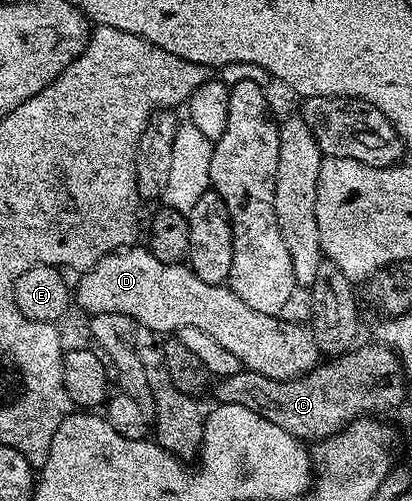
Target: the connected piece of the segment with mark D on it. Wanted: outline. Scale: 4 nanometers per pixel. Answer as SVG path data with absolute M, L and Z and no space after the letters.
M126 247L116 253L108 253L99 263L88 266L81 277L81 282L75 285L75 305L85 312L85 315L94 313L118 313L127 315L142 329L151 329L158 335L176 334L183 327L199 327L199 331L211 335L215 343L227 347L235 359L251 373L267 375L267 379L276 381L293 381L310 373L322 360L323 354L317 350L313 342L313 334L304 324L296 325L293 321L281 321L280 316L263 315L263 311L255 311L235 295L228 284L212 285L203 283L199 275L195 275L188 264L168 265L159 263L155 255L151 255L148 248Z

